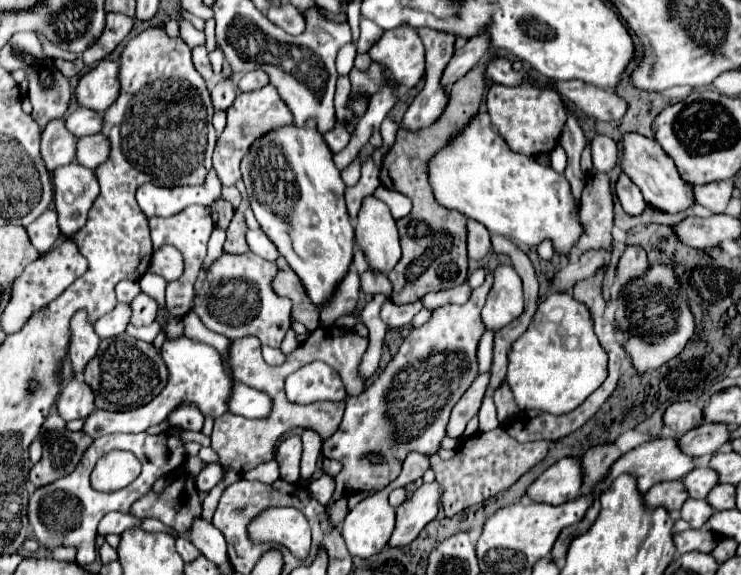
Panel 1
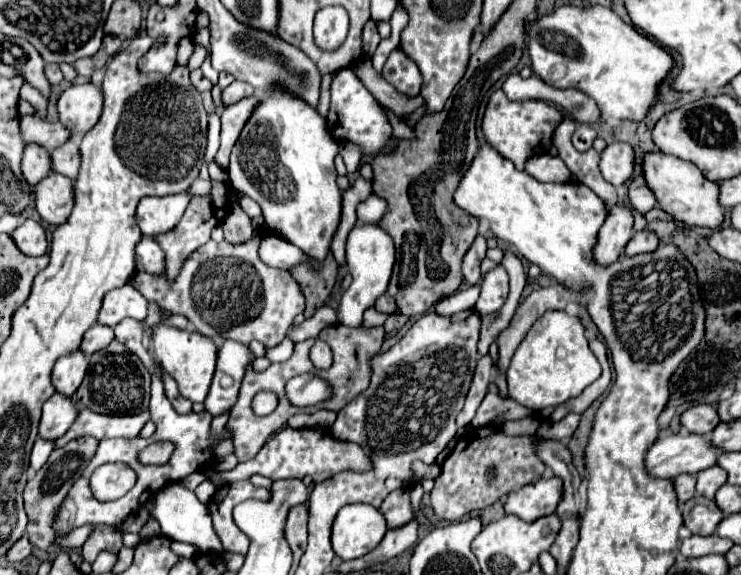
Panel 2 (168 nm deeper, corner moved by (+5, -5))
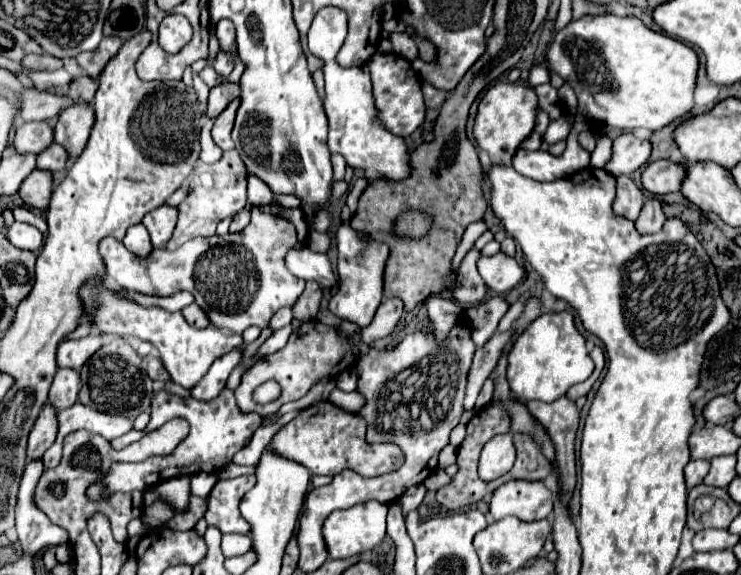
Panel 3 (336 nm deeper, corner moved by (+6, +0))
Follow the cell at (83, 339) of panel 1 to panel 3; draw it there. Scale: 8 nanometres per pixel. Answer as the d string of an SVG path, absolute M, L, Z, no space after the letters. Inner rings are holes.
M59 368L49 390L49 400L53 408L63 410L73 406L77 402L77 394L79 394L79 372Z

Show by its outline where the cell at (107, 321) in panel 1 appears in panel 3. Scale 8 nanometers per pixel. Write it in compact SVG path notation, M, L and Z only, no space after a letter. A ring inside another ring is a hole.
M89 334L79 340L61 342L57 348L57 366L79 370L93 356L93 352L101 348L101 344L103 344L101 334Z

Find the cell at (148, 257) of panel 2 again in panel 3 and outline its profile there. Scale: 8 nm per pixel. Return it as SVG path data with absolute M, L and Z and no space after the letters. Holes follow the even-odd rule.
M143 224L131 226L123 238L123 244L127 250L131 250L137 256L149 256L153 252L151 240L149 240L149 232Z

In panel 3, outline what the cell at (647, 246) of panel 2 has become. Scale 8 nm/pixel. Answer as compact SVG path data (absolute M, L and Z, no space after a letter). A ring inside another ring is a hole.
M647 198L641 210L641 216L637 218L637 230L639 232L659 232L663 222L665 222L665 214L663 214L661 200Z

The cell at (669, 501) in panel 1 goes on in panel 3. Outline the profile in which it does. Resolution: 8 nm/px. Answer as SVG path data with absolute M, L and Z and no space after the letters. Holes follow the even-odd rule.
M691 460L685 466L685 482L687 482L687 488L693 488L693 486L701 484L703 478L707 476L707 472L709 472L709 462L707 460Z

